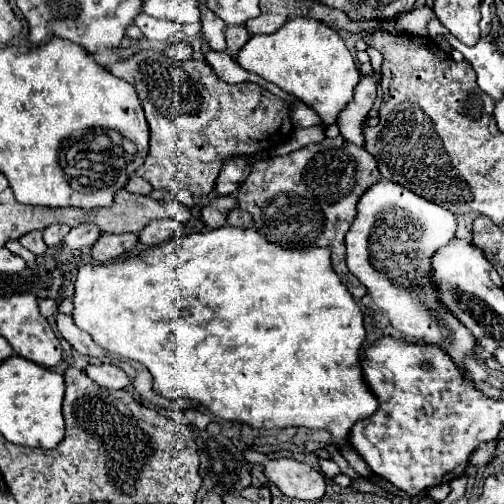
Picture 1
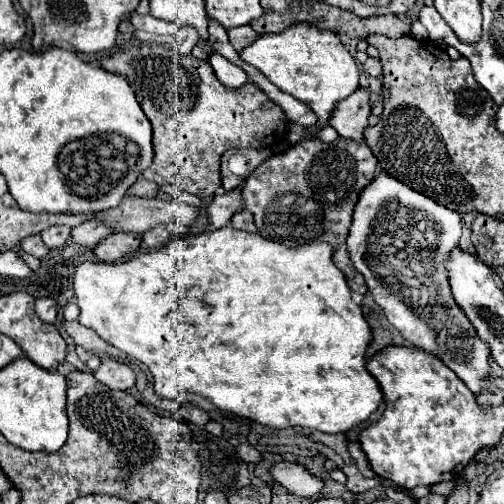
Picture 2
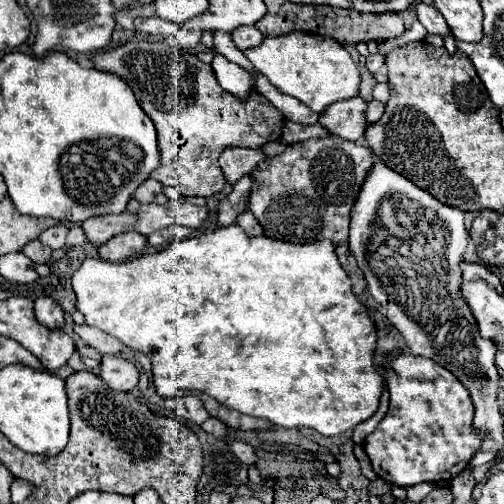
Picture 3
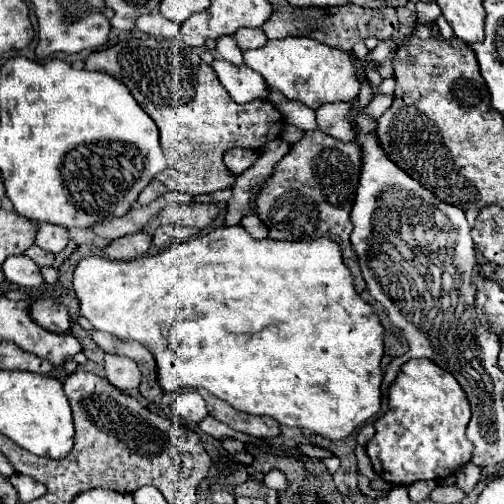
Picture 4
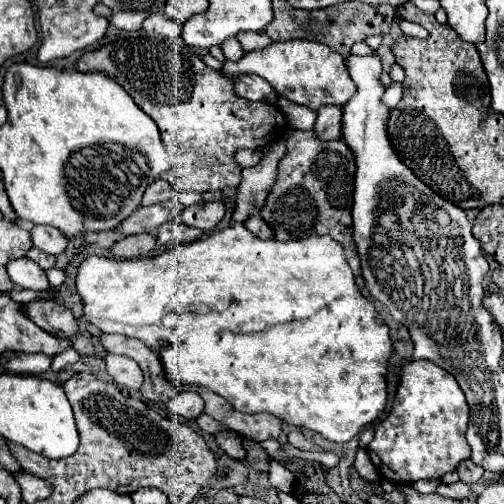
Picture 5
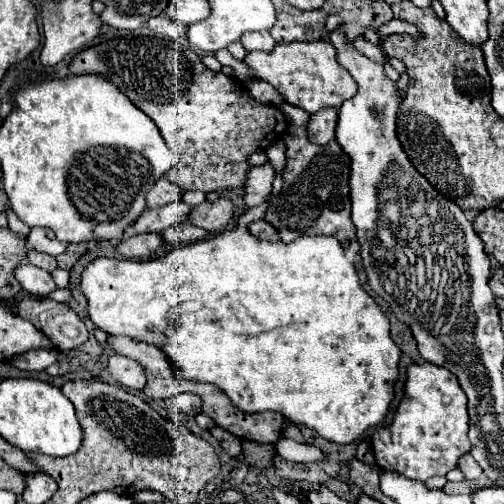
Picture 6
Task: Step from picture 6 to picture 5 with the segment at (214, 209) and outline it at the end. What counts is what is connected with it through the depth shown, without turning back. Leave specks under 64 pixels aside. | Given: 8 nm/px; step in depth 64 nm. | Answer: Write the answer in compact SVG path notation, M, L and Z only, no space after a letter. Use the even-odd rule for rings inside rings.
M202 202L202 204L184 208L174 220L182 222L186 226L194 226L204 232L210 232L222 220L224 212L226 212L224 204L220 204L220 202Z

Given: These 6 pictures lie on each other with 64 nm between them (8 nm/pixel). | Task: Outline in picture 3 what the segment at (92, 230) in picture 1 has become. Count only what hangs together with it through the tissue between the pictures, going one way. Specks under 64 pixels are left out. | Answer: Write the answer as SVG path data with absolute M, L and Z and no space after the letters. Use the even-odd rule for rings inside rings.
M124 212L124 214L108 214L108 216L92 216L88 218L82 226L84 234L86 234L86 240L92 242L94 246L100 246L104 242L108 242L112 236L120 234L120 232L126 232L132 228L134 224L134 216Z

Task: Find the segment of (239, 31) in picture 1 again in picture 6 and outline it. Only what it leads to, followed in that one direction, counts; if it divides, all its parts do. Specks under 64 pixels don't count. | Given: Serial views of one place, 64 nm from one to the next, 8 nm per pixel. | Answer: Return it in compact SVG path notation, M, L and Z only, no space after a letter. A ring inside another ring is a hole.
M246 32L240 38L240 42L246 48L246 52L252 52L252 50L272 50L276 46L276 42L272 40L270 32Z

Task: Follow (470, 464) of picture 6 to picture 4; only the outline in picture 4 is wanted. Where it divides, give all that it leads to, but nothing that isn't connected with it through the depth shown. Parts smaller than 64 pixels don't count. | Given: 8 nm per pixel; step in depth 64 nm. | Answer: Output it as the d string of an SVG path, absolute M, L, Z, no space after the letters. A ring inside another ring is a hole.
M466 464L464 468L460 468L460 472L456 472L456 486L460 486L460 490L464 494L470 494L474 490L474 486L480 482L480 474L482 470L474 464Z

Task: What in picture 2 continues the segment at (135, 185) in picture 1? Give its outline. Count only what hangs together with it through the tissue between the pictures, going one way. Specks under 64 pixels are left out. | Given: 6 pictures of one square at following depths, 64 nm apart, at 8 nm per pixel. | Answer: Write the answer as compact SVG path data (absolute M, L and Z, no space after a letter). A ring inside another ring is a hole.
M140 176L140 178L132 184L132 188L130 188L128 192L134 194L134 196L146 196L146 198L152 198L152 196L156 196L158 186L152 184L152 182L148 182L148 180L144 180L144 178Z

